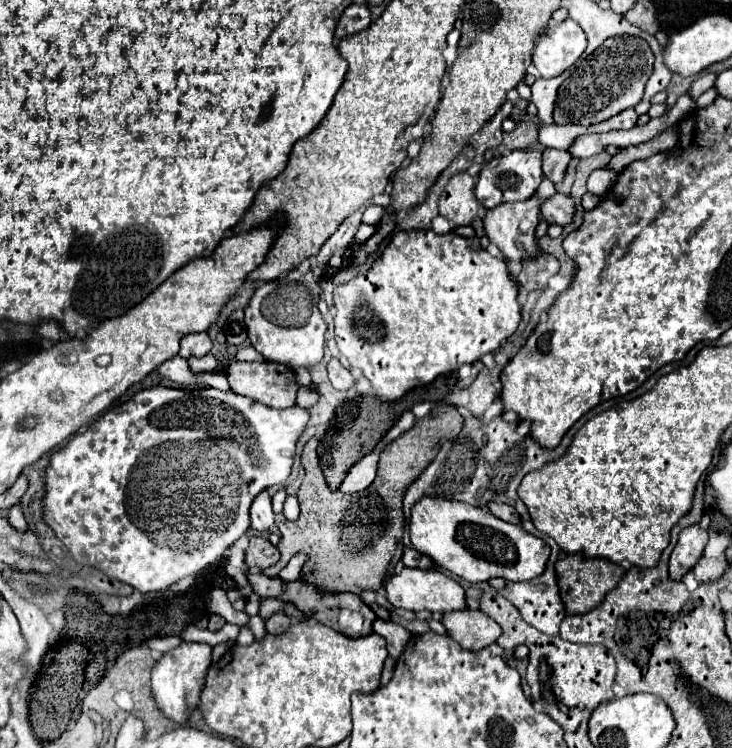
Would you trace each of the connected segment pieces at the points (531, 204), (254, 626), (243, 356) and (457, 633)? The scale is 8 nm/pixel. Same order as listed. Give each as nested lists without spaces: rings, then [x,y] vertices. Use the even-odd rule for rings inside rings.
[[[547,179],[541,181],[541,185],[537,187],[537,193],[523,201],[523,203],[507,203],[507,205],[499,205],[497,209],[489,209],[487,215],[483,217],[483,223],[485,223],[485,233],[489,237],[489,241],[501,251],[501,255],[507,259],[507,261],[515,261],[515,263],[521,263],[521,261],[527,261],[527,259],[533,259],[537,255],[543,253],[541,245],[539,245],[539,239],[535,237],[535,227],[539,223],[539,213],[541,213],[541,205],[543,201],[547,201],[549,197],[553,197],[557,191],[555,191],[555,185]]]
[[[255,615],[255,617],[251,617],[249,621],[247,621],[247,625],[245,625],[253,635],[255,635],[255,641],[261,641],[265,635],[267,635],[267,629],[265,629],[265,621],[259,617],[259,615]]]
[[[247,345],[247,347],[237,351],[235,359],[239,359],[239,361],[263,361],[263,355],[259,351],[255,351],[251,345]]]
[[[463,609],[443,615],[443,625],[463,649],[481,651],[501,637],[501,627],[483,611]]]

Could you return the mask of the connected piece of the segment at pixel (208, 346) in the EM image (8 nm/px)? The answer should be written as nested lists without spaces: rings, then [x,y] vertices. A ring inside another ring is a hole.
[[[191,333],[185,335],[181,341],[181,351],[179,355],[189,359],[189,357],[203,357],[213,349],[213,341],[209,337],[209,333]]]

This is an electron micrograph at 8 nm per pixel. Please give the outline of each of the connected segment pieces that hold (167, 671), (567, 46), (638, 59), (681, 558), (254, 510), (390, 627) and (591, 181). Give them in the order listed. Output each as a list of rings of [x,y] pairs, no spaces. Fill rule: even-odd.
[[[182,642],[177,649],[165,653],[161,661],[153,667],[151,695],[155,699],[155,705],[167,719],[185,725],[189,721],[189,713],[197,709],[205,685],[205,675],[211,665],[211,651],[213,647],[205,643]]]
[[[565,19],[557,27],[549,27],[539,35],[533,51],[533,65],[537,67],[541,77],[557,77],[581,57],[585,47],[587,37],[579,23],[575,23],[573,19]]]
[[[637,35],[609,37],[599,49],[591,53],[593,59],[579,63],[575,71],[563,81],[555,103],[555,123],[593,125],[605,121],[629,107],[635,107],[641,97],[649,75],[653,73],[653,51],[649,43]]]
[[[691,525],[683,529],[669,557],[669,579],[681,581],[681,577],[695,567],[695,563],[701,559],[701,553],[707,545],[707,539],[709,539],[707,531],[701,529],[699,525]]]
[[[267,491],[259,493],[251,505],[251,527],[257,531],[269,531],[275,525],[275,513],[271,509],[271,497]]]
[[[377,619],[373,623],[373,631],[379,633],[381,637],[387,639],[387,647],[389,647],[389,655],[393,659],[397,659],[401,655],[401,651],[405,649],[411,633],[407,629],[403,629],[401,625],[395,625],[391,621],[383,621],[383,619]]]
[[[609,167],[595,169],[587,179],[587,189],[589,189],[589,193],[601,197],[617,183],[617,177],[619,177],[619,173],[615,169],[609,169]]]

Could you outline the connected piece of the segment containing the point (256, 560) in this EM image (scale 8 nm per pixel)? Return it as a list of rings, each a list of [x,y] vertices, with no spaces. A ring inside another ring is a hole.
[[[251,537],[249,547],[245,549],[245,565],[251,571],[263,571],[279,561],[279,549],[263,537]]]

